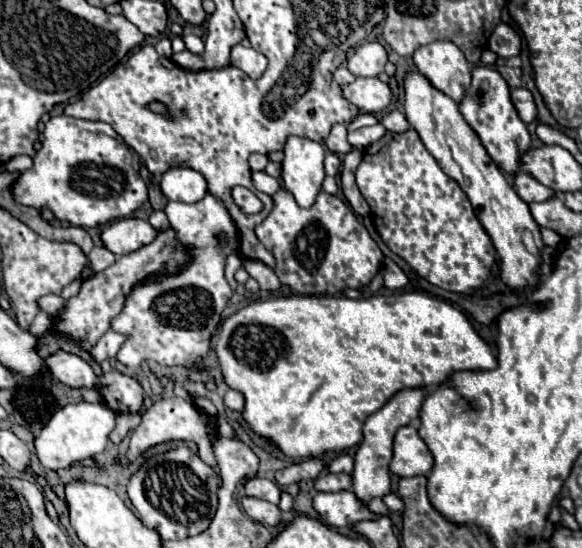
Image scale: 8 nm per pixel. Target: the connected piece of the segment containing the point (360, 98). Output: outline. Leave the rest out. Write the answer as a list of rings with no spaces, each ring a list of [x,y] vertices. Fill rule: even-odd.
[[[355,78],[353,84],[343,86],[343,96],[365,114],[379,114],[389,108],[393,90],[379,78]]]

